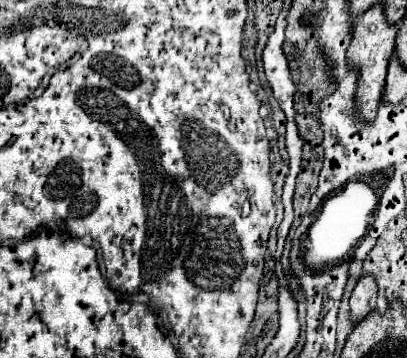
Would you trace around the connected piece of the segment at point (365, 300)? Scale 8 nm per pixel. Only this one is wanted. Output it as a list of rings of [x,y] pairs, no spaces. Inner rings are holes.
[[[372,275],[360,277],[350,297],[350,309],[352,309],[354,323],[360,323],[362,317],[368,315],[376,307],[376,295],[378,295],[376,279]]]

